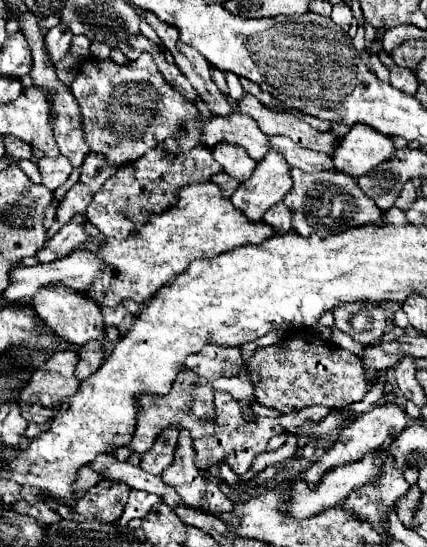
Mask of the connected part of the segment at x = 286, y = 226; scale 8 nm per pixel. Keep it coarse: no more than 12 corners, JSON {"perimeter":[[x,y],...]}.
{"perimeter":[[283,202],[265,212],[263,222],[277,234],[291,232],[289,210]]}

